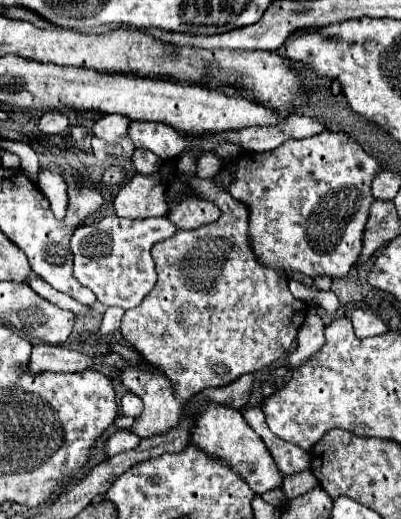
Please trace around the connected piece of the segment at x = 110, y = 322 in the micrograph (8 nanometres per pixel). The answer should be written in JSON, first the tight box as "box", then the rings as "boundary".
{"box":[101,307,125,333],"boundary":[[[109,307],[109,309],[105,311],[103,325],[101,325],[103,333],[115,333],[115,331],[119,329],[119,325],[121,325],[121,317],[123,317],[123,313],[125,313],[125,309],[119,309],[119,307]]]}

